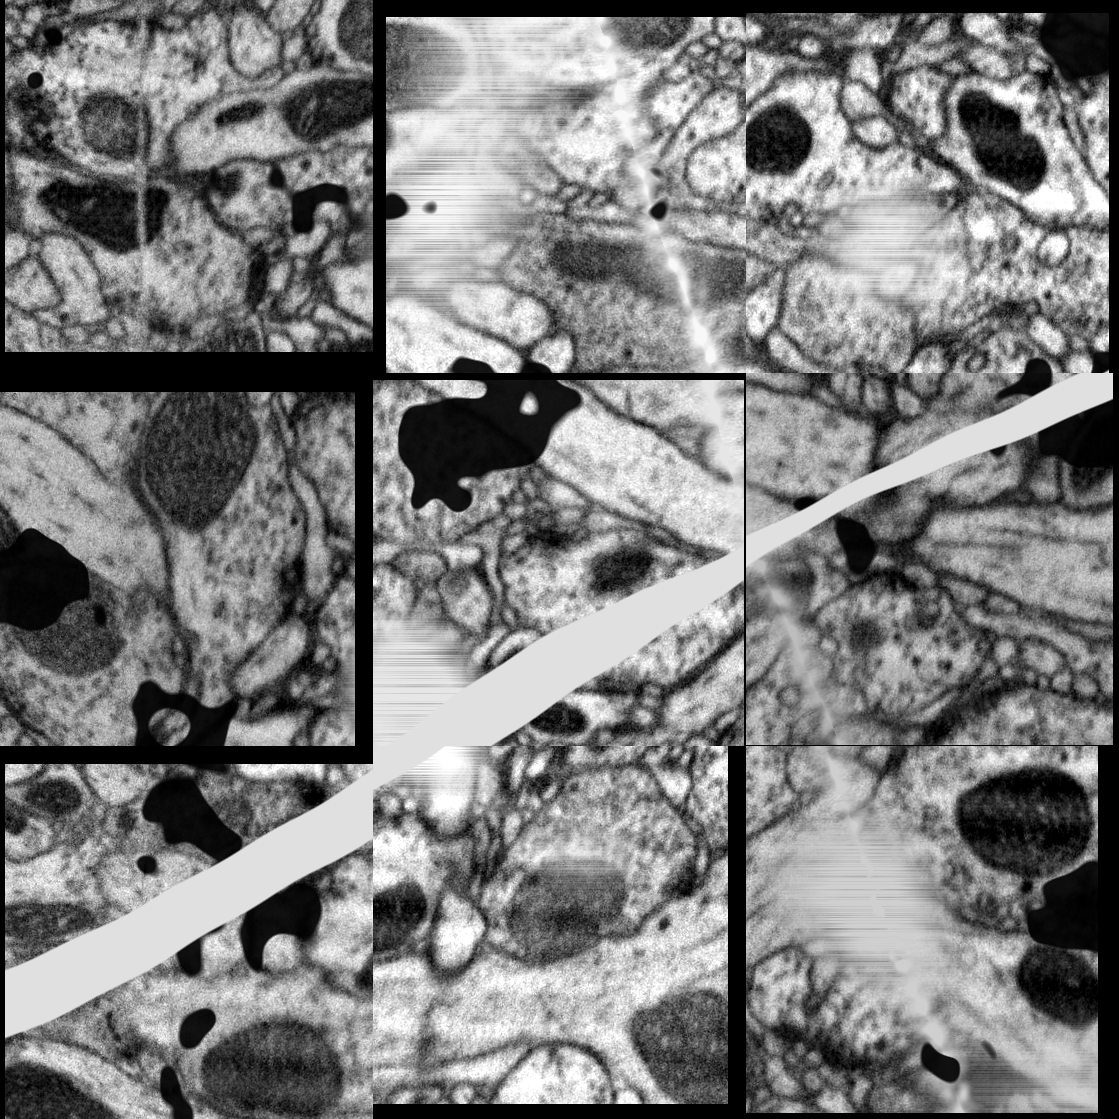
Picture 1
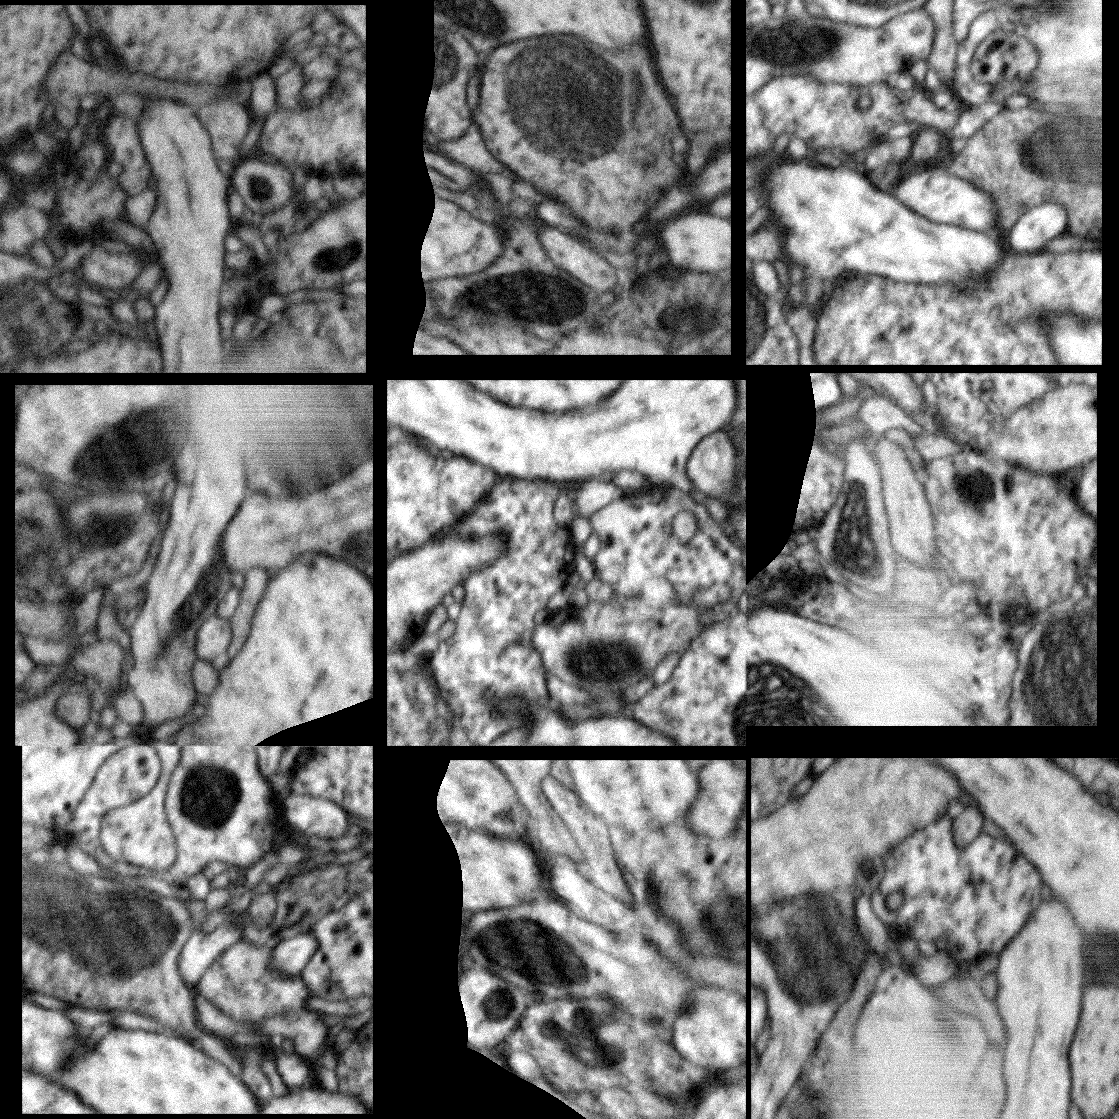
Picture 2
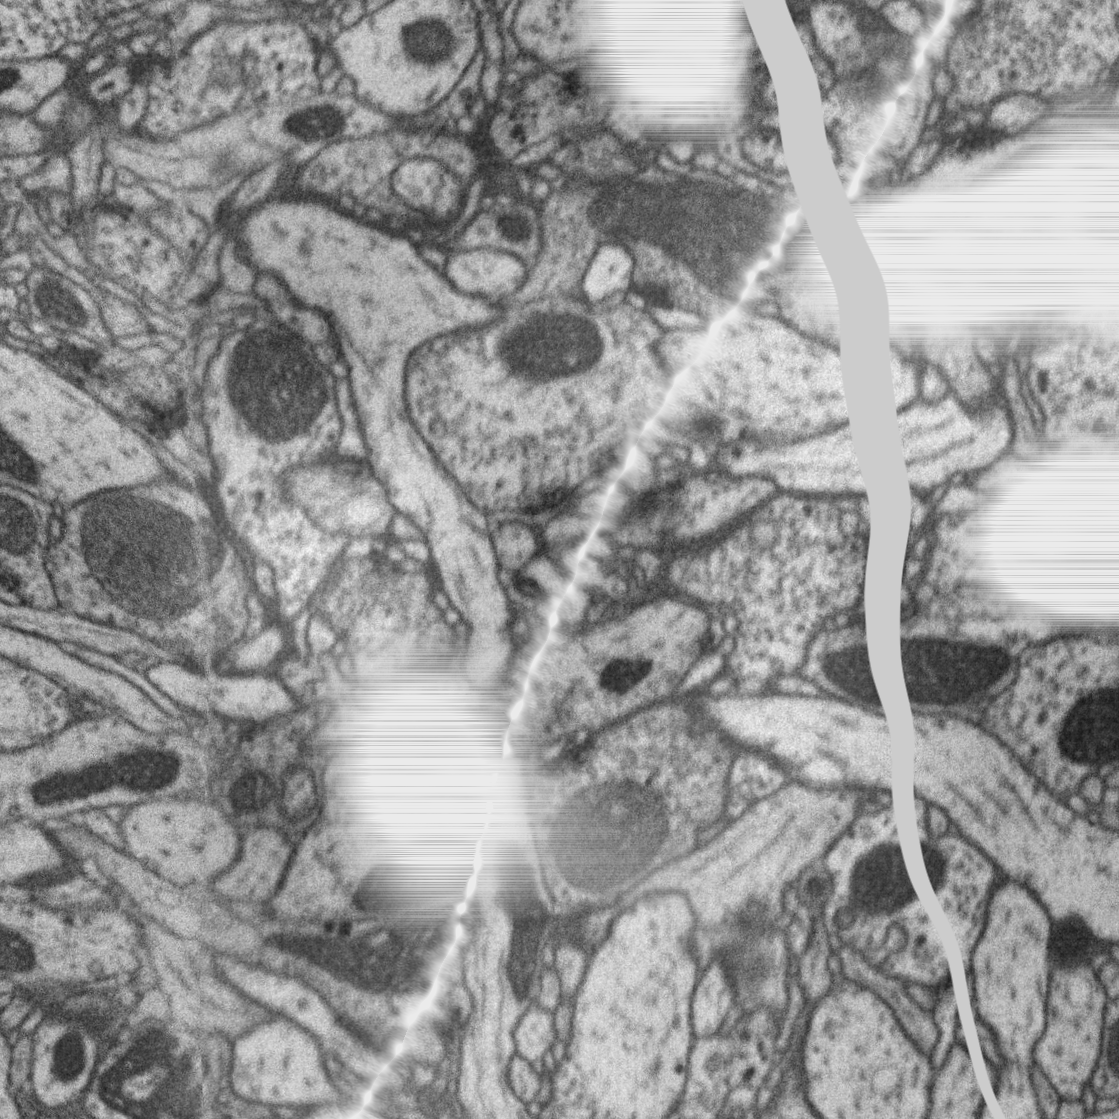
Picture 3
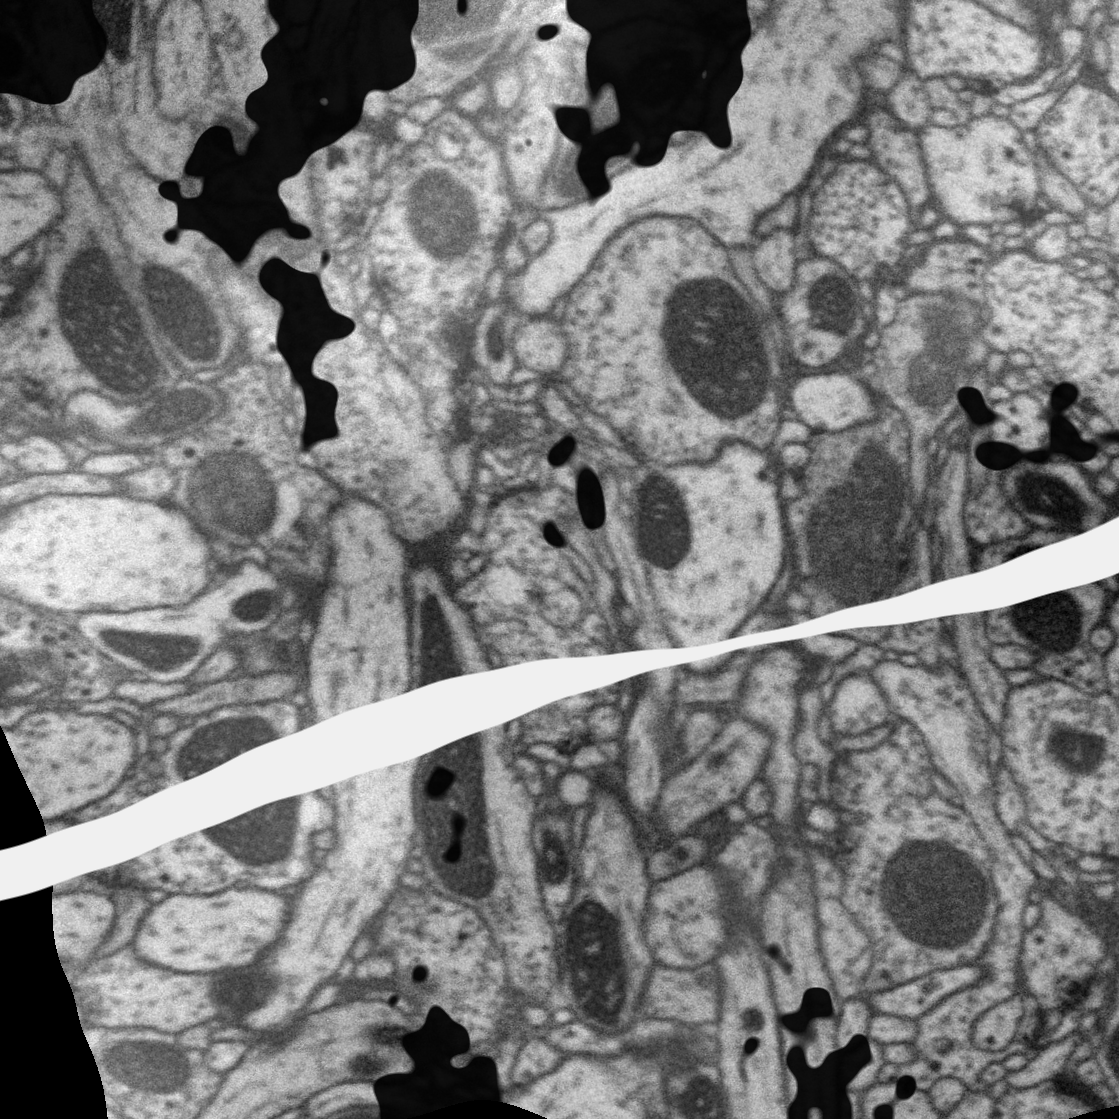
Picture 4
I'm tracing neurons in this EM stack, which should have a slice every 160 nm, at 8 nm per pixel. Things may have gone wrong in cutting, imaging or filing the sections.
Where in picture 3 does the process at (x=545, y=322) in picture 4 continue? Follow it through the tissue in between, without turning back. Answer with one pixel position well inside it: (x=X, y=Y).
(x=517, y=543)

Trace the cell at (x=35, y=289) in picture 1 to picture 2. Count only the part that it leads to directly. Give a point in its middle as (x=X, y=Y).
(x=916, y=586)

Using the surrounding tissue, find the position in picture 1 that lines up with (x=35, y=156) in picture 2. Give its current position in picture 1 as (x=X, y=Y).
(x=266, y=635)

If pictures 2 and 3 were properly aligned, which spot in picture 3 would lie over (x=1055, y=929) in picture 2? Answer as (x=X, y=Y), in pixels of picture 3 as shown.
(x=1027, y=931)

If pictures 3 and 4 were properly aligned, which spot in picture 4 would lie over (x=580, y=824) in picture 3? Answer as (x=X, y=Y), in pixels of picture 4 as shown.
(x=245, y=473)

